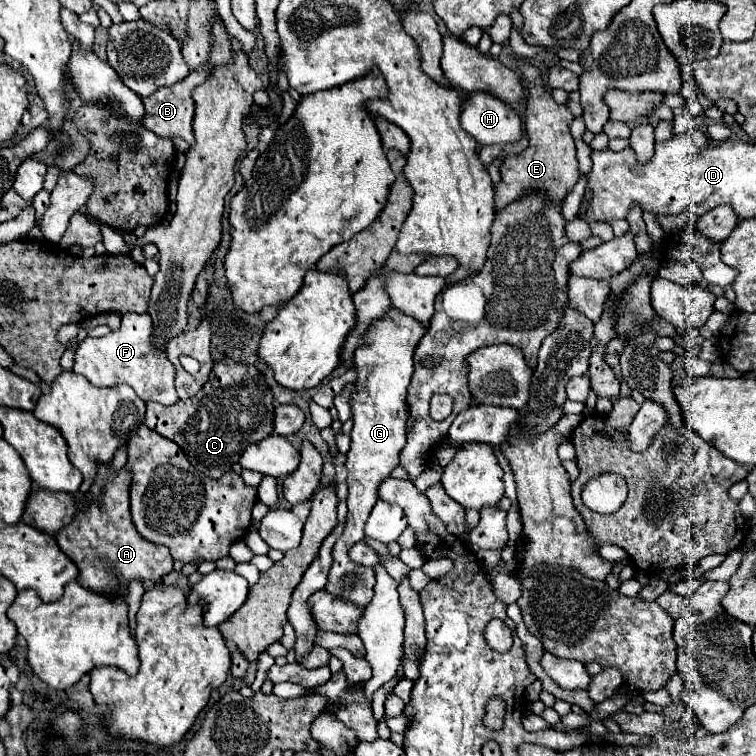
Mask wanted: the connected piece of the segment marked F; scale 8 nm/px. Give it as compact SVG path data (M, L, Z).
M125 313L121 327L101 339L87 337L75 353L73 371L87 377L97 387L113 387L127 383L143 401L173 405L179 397L173 385L175 367L165 353L157 351L151 343L151 317L147 313Z

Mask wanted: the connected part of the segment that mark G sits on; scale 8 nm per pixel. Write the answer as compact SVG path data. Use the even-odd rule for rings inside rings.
M389 309L387 315L371 325L371 331L365 335L365 345L357 349L355 353L355 369L357 369L357 393L353 395L351 407L353 407L353 431L351 431L351 449L347 453L345 469L347 469L347 485L349 485L349 495L347 495L347 521L345 521L345 531L343 535L335 541L333 545L333 565L331 573L327 575L327 593L339 595L343 599L349 599L353 605L365 607L367 601L373 597L373 585L375 585L375 571L373 567L363 567L355 565L349 559L349 549L365 537L365 521L379 499L377 489L379 483L391 475L391 471L399 465L399 453L405 447L407 441L407 409L405 409L405 399L407 399L407 387L409 379L413 375L413 353L423 337L425 327L415 321L413 317L407 317L399 313L397 309ZM347 573L357 573L361 575L359 585L353 587L343 587L341 579Z

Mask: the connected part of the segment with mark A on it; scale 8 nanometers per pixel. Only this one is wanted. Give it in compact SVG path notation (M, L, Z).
M101 465L99 475L97 475L95 483L91 485L91 491L85 495L87 503L81 509L77 509L71 525L67 525L65 529L61 529L55 535L63 553L67 553L67 557L71 557L75 561L75 565L79 567L79 577L77 577L79 585L93 593L103 593L103 595L113 595L113 597L119 595L119 583L115 579L119 575L127 583L133 579L157 583L159 579L163 579L167 573L173 571L173 559L169 555L169 549L163 545L145 541L135 529L135 525L131 521L131 513L129 513L129 483L131 483L131 473L125 467L119 473L109 473L109 465Z

